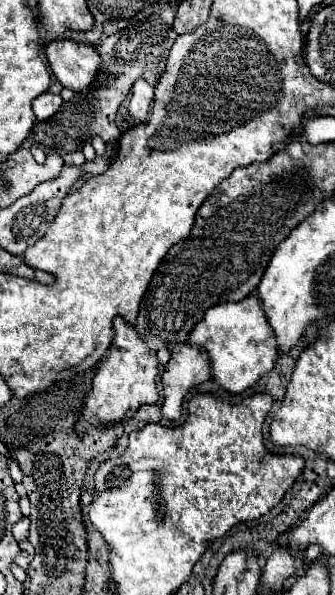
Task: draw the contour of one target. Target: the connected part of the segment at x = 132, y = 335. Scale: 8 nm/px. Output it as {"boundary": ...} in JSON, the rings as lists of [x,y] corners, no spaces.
{"boundary":[[[123,318],[113,320],[113,332],[115,332],[113,342],[97,366],[97,372],[93,376],[93,388],[87,396],[85,408],[83,408],[77,424],[75,424],[77,436],[83,436],[87,428],[109,426],[113,422],[127,420],[137,412],[137,408],[141,404],[155,404],[159,400],[159,394],[155,388],[155,376],[159,374],[157,356],[147,350],[145,342],[139,338],[137,330],[133,326],[129,326]]]}

